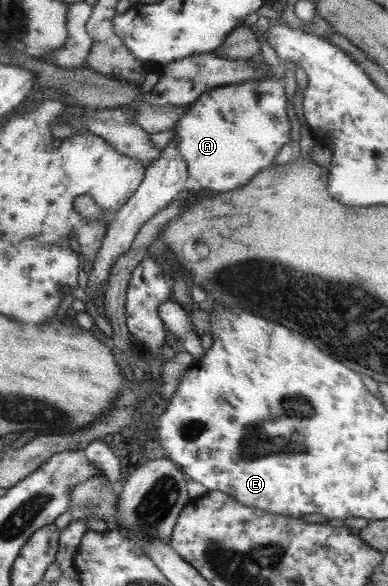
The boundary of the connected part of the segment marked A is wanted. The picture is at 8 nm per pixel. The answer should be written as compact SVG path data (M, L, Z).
M275 77L227 84L200 93L175 122L171 139L176 144L177 152L185 160L188 176L195 179L201 189L211 189L219 193L247 185L255 173L271 165L281 147L290 141L291 127L285 111L287 102L283 84Z

